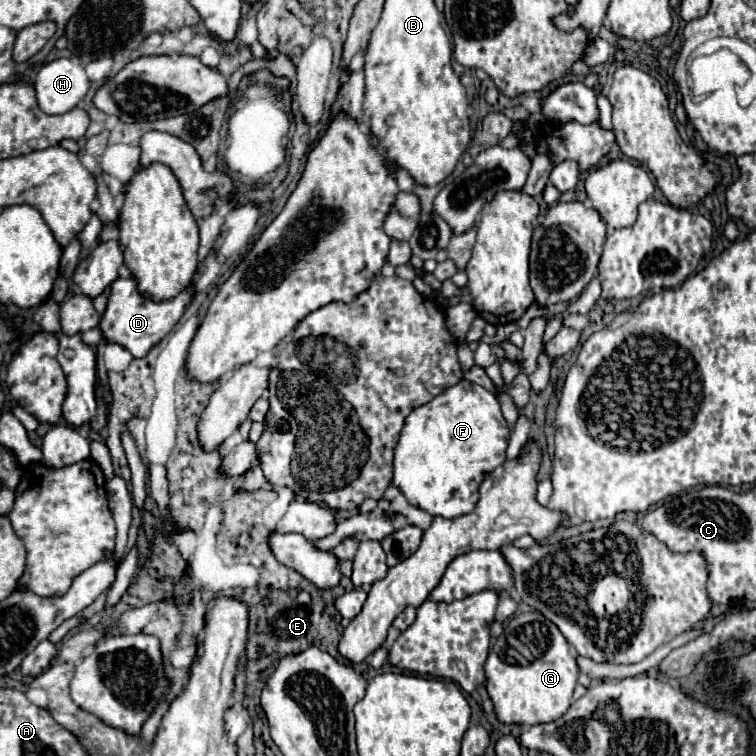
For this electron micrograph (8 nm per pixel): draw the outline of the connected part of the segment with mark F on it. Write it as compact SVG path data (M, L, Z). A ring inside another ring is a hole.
M462 379L406 417L394 453L392 483L418 509L446 519L466 515L478 501L482 477L506 461L508 441L510 427L494 393Z

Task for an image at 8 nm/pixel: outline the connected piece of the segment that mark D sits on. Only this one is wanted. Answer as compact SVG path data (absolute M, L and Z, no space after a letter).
M134 277L116 279L112 283L112 293L108 297L108 307L104 311L100 331L106 341L114 341L126 347L134 357L144 357L154 345L158 345L172 327L180 321L186 307L192 303L192 285L184 289L180 295L166 299L166 301L150 301L138 291L138 283Z

